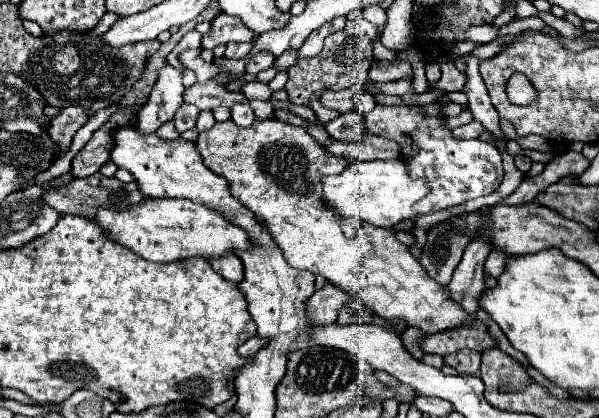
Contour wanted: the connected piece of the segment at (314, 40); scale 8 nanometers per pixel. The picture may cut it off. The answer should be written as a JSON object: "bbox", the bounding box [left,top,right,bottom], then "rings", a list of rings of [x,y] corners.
{"bbox":[299,16,345,60],"rings":[[[341,16],[341,18],[333,20],[331,24],[323,24],[321,28],[313,30],[313,32],[309,34],[309,38],[303,42],[303,46],[299,48],[299,60],[301,60],[301,58],[313,58],[313,56],[317,56],[317,54],[323,50],[323,40],[325,40],[331,32],[341,30],[343,26],[345,26],[345,18]]]}

